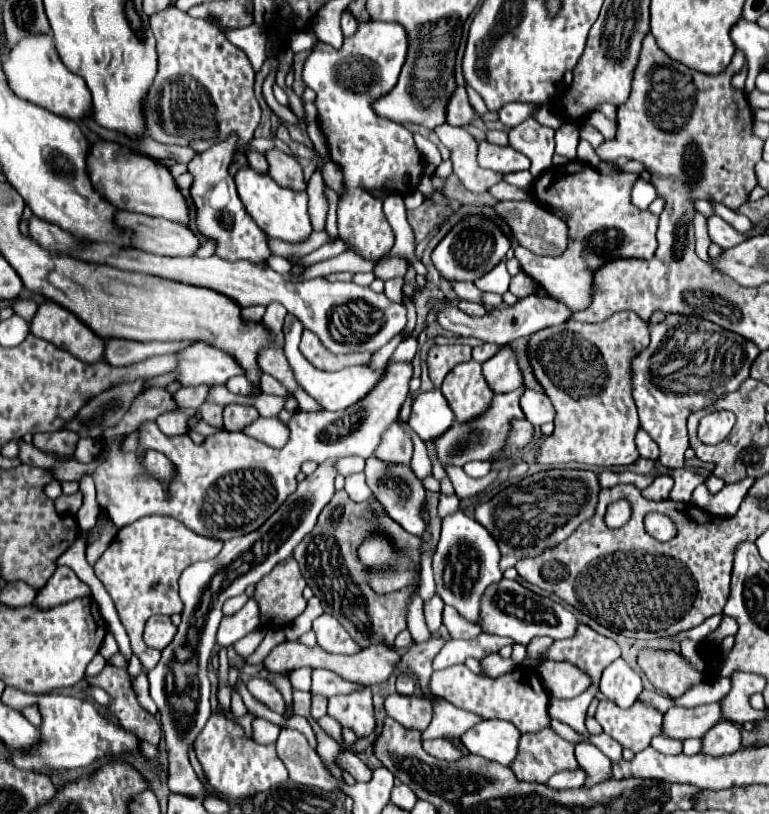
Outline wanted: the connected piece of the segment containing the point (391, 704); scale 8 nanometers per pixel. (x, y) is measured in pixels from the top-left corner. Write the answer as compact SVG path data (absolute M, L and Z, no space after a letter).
M392 693L384 705L386 713L406 729L424 731L432 721L432 703L428 699Z

